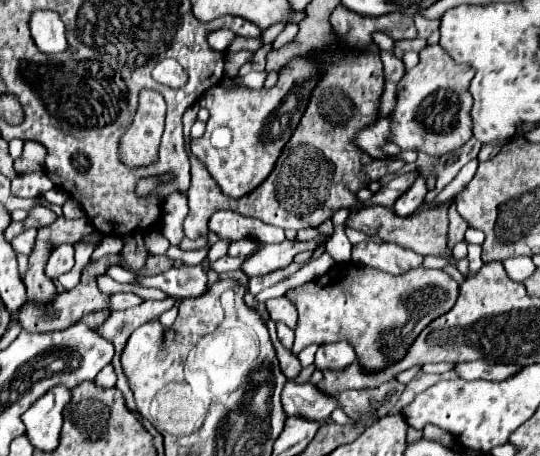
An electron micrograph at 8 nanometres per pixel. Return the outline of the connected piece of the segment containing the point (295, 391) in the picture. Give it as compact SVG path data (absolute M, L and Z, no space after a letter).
M287 379L283 389L283 407L289 417L301 415L309 417L311 421L325 421L335 409L341 409L341 403L311 383Z

